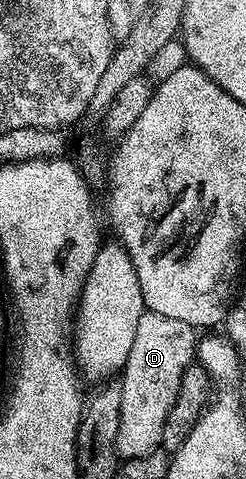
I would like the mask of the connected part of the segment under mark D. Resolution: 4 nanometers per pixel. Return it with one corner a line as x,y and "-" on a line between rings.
146,309
145,314
139,316
131,356
127,356
120,379
123,408
119,408
117,453
122,459
147,456
161,446
163,424
179,396
185,369
195,362
195,351
199,346
197,334
191,324
183,324
183,320
171,316
159,316
154,310

